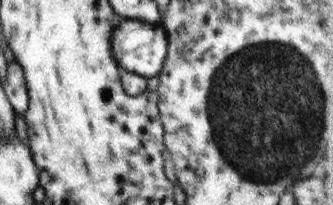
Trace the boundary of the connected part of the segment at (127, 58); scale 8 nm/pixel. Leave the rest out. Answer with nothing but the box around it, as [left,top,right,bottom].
[110,19,168,79]

